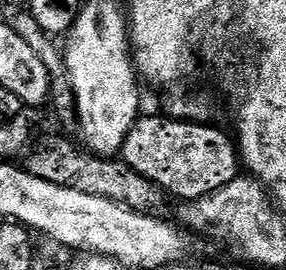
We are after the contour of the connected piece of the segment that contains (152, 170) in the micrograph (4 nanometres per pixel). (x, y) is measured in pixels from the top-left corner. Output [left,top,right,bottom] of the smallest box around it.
[120,115,240,202]

